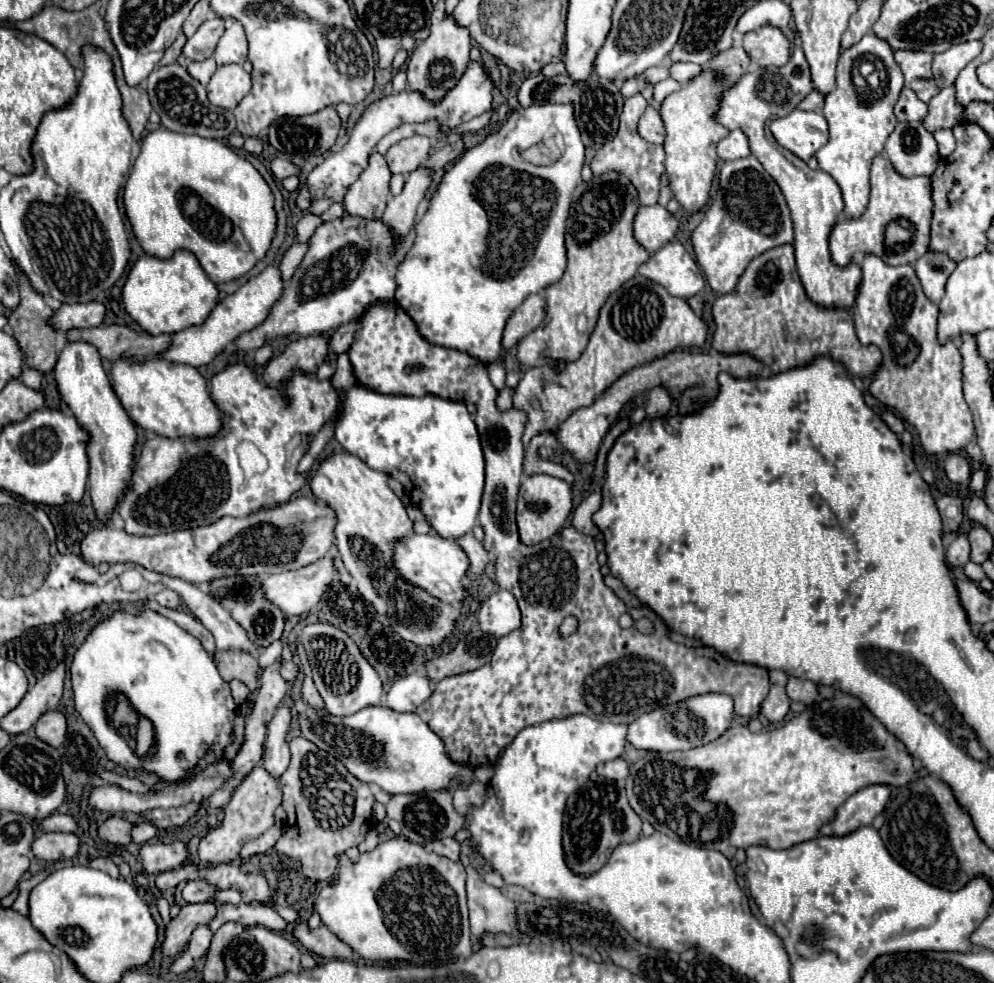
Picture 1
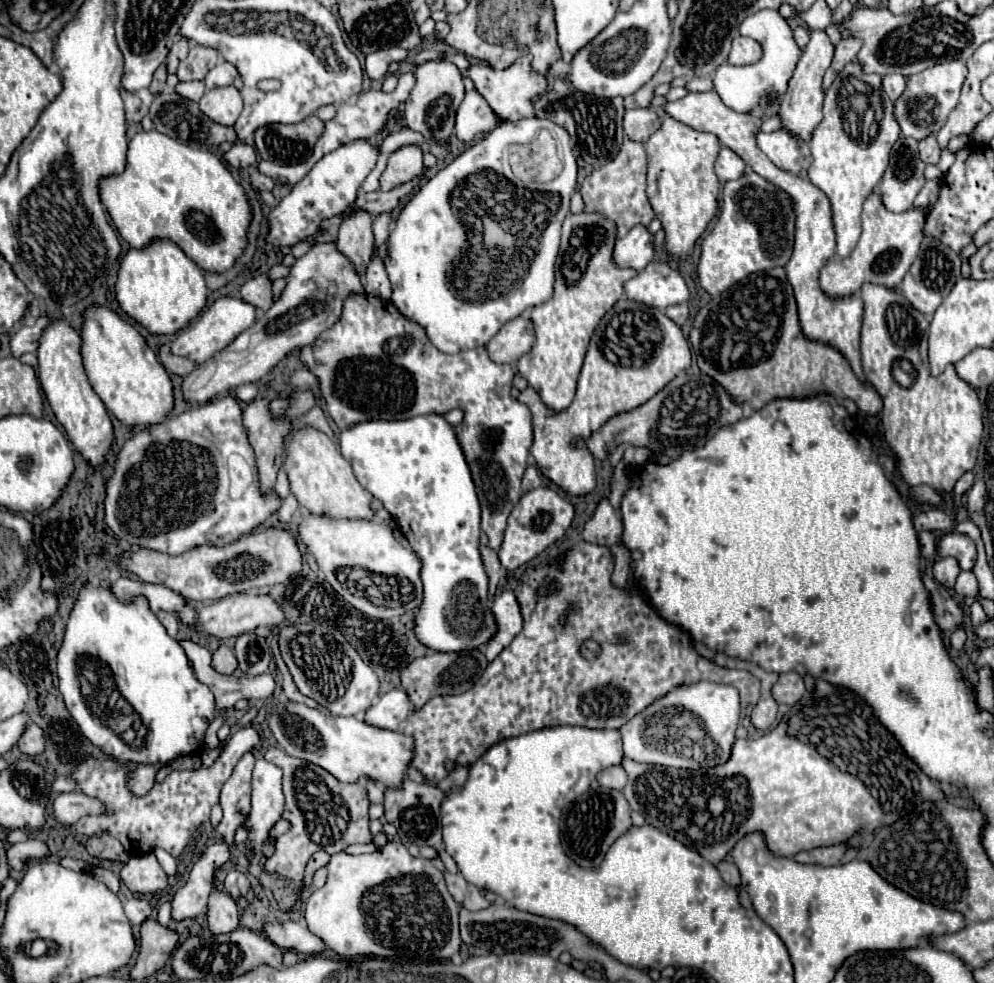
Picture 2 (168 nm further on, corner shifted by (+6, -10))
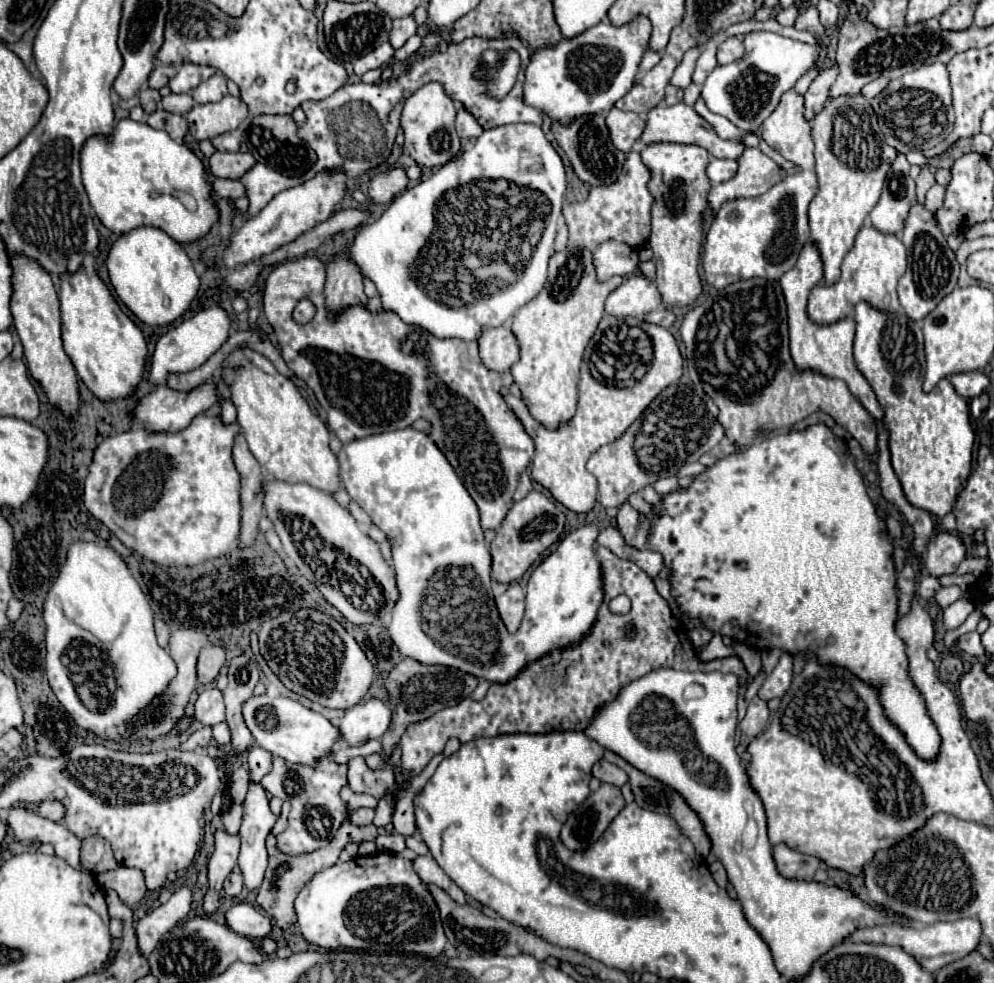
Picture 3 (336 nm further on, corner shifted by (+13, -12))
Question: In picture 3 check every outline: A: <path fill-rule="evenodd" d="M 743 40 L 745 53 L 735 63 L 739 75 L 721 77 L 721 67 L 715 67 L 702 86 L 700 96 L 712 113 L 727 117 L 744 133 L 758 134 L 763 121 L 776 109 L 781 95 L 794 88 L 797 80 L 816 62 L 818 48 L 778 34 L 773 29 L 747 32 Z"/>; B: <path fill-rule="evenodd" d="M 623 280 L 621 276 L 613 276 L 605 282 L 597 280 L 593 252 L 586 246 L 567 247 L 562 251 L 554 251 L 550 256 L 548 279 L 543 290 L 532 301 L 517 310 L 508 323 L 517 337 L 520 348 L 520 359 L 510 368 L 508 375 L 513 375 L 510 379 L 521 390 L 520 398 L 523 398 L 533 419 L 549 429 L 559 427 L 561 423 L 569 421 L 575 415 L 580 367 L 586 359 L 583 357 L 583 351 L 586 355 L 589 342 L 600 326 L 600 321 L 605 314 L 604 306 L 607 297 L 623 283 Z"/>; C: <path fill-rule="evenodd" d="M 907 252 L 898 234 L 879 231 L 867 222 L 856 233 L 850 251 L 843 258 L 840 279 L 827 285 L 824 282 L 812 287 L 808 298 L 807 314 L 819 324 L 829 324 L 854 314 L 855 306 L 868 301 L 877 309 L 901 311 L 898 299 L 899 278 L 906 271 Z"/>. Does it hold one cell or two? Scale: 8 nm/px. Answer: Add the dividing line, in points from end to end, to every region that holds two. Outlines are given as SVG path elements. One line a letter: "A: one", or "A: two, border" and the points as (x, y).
A: one
B: one
C: one

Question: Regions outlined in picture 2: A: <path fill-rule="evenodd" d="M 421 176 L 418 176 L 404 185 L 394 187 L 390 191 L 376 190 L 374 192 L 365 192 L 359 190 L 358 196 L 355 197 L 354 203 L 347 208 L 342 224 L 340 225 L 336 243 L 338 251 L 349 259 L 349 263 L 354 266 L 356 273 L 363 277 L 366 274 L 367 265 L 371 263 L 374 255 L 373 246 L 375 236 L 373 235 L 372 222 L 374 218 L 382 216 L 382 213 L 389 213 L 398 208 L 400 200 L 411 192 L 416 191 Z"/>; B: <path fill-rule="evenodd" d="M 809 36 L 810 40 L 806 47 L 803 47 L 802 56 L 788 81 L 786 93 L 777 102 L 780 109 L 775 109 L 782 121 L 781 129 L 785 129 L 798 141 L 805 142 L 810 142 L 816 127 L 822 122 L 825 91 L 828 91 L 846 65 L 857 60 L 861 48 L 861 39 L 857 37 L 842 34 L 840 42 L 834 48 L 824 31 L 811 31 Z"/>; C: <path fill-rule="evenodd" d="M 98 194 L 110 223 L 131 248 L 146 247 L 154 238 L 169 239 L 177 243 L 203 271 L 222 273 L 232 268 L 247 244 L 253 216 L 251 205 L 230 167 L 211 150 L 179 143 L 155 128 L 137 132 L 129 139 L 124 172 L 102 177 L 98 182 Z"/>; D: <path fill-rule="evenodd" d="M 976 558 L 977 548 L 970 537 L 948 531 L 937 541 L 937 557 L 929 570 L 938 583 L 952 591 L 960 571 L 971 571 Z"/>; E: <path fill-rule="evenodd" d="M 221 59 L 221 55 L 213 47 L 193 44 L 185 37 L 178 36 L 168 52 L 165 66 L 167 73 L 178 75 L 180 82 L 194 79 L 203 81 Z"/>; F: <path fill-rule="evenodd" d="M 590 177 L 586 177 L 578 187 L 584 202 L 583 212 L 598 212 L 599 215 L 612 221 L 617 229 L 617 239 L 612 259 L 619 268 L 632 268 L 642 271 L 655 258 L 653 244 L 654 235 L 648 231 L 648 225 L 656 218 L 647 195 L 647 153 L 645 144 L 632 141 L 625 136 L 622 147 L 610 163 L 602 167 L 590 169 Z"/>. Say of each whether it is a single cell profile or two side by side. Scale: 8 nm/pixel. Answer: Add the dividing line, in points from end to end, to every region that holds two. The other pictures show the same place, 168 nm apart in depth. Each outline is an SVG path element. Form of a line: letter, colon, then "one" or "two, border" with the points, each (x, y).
A: two, border (347, 212), (365, 210), (373, 219)
B: two, border (835, 48), (829, 66), (821, 80), (821, 88), (824, 91)
C: one
D: two, border (937, 557), (951, 556), (961, 570)
E: two, border (190, 43), (187, 54), (176, 67), (176, 73)
F: two, border (647, 227), (635, 224), (625, 234), (617, 238)

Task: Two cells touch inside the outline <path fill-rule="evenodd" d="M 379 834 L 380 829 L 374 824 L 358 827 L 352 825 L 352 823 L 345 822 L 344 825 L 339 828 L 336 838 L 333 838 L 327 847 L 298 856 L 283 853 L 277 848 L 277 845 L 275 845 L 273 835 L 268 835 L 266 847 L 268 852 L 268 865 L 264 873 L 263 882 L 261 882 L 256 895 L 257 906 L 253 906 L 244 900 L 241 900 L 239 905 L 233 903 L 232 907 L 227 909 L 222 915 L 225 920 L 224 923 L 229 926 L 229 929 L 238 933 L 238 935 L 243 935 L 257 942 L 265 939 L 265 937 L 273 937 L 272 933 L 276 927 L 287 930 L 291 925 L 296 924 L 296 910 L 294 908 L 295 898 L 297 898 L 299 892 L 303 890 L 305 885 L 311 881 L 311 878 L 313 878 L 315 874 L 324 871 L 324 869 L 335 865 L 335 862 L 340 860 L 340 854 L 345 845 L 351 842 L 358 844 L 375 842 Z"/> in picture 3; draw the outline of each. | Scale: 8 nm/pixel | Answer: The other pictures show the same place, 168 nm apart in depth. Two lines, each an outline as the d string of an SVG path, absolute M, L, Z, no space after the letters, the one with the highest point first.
M345 822L344 825L339 828L336 838L333 838L327 847L298 856L286 855L286 853L283 853L277 848L277 845L275 845L273 835L268 835L266 847L268 852L268 865L264 873L263 882L261 882L256 895L257 907L259 907L266 916L272 918L275 927L287 930L291 925L296 924L296 910L294 908L295 898L297 898L299 892L303 890L305 885L311 881L311 878L313 878L315 874L324 871L324 869L335 865L335 862L340 860L340 854L345 845L351 842L358 844L375 842L379 834L380 829L374 824L358 827L352 825L352 823Z
M244 900L239 905L233 903L222 916L229 929L257 942L265 937L273 937L272 933L276 928L272 918L266 916L259 907Z

